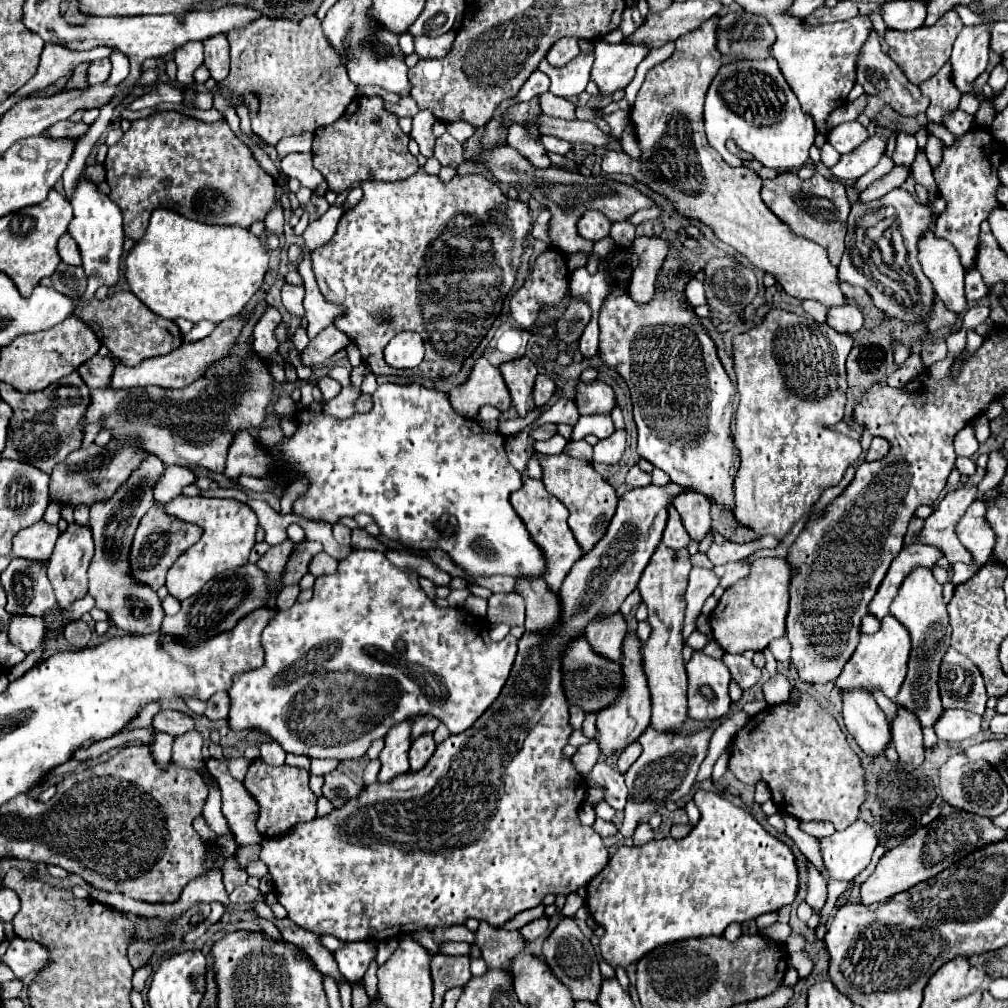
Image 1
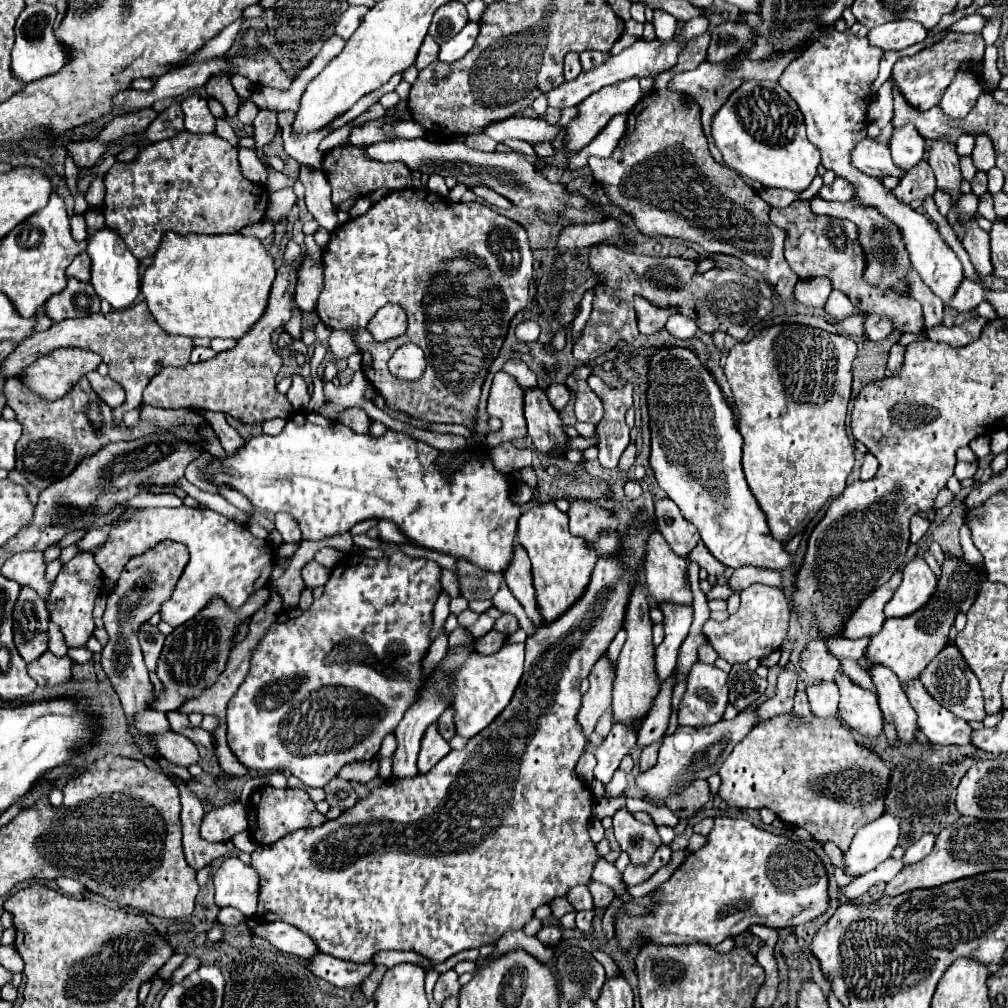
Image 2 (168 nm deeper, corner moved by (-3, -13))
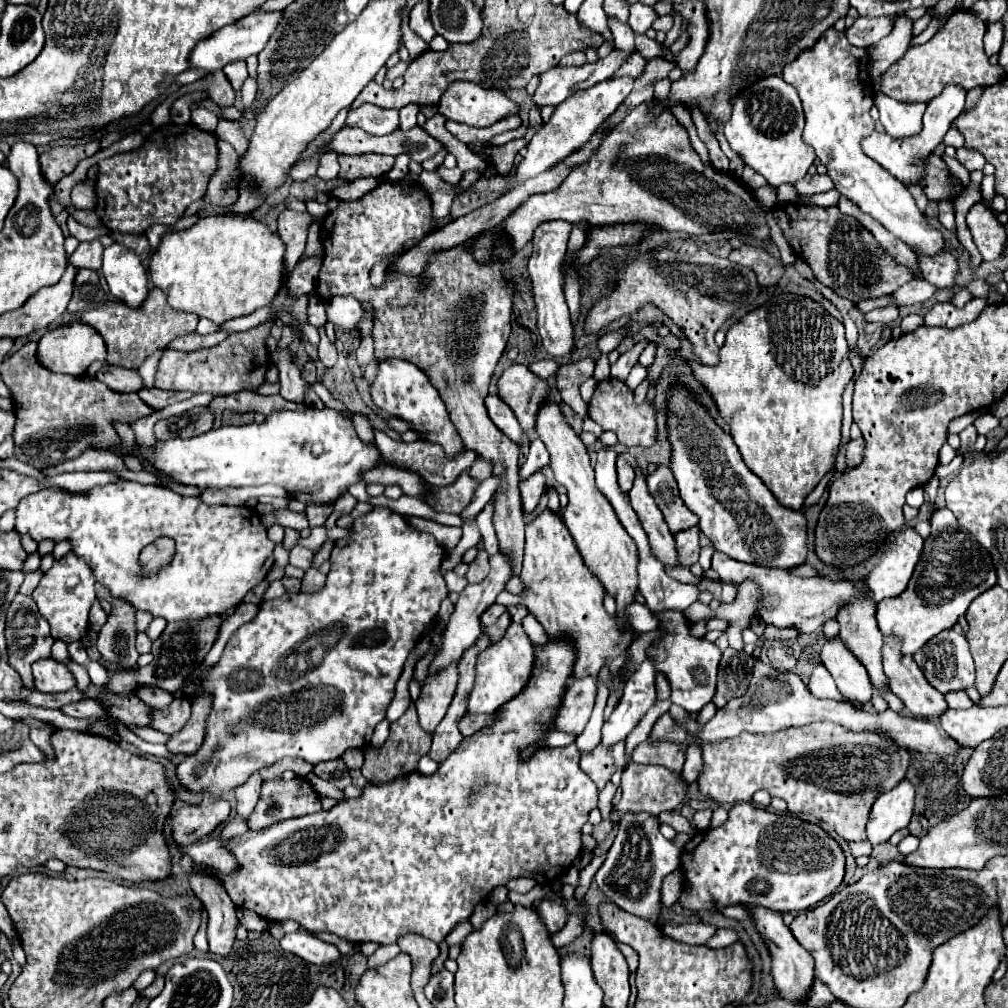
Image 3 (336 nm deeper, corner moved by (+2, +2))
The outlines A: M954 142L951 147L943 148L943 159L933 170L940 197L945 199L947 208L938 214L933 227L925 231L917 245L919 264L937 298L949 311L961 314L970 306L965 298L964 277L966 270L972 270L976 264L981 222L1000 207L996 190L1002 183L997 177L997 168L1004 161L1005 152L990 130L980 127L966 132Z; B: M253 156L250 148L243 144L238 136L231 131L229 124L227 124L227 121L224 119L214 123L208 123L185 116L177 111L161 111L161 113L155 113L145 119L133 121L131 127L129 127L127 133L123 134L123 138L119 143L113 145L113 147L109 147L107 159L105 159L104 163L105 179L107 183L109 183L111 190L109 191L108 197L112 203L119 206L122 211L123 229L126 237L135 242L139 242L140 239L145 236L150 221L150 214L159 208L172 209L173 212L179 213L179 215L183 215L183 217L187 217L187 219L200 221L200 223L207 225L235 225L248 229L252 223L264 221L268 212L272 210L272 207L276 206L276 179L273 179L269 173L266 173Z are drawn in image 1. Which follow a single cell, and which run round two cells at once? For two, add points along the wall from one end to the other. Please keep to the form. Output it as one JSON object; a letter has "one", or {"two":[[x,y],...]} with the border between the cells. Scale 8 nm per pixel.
{"A":{"two":[[933,227],[933,232],[938,237],[948,241],[957,251],[960,263],[966,269]]},"B":"one"}

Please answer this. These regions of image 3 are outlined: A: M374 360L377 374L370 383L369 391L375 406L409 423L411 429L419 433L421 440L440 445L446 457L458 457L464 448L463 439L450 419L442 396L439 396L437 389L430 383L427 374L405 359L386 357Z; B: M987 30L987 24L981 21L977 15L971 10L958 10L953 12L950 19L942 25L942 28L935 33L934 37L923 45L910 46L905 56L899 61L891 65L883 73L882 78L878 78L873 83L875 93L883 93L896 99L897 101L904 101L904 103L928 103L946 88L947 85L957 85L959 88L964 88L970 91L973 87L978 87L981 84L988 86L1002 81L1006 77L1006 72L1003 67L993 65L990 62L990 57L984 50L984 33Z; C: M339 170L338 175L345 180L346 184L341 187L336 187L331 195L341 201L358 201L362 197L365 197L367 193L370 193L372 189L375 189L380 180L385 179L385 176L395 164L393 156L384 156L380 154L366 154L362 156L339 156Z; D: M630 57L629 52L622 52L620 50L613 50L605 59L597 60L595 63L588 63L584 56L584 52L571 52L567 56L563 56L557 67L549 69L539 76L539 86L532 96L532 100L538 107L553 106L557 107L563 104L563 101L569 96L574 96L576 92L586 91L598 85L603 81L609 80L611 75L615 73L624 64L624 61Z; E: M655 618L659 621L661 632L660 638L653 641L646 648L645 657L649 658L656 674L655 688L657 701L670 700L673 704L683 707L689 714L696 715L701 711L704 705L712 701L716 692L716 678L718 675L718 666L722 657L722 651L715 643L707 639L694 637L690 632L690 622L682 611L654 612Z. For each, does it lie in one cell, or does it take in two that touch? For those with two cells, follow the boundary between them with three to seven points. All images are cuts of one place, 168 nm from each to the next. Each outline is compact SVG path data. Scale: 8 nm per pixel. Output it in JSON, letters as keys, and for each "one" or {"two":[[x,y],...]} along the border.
{"A":"one","B":"one","C":{"two":[[379,180],[376,177],[367,176],[346,182]]},"D":{"two":[[587,63],[565,67],[559,65]]},"E":{"two":[[657,673],[660,672],[666,678],[669,685],[670,699]]}}

